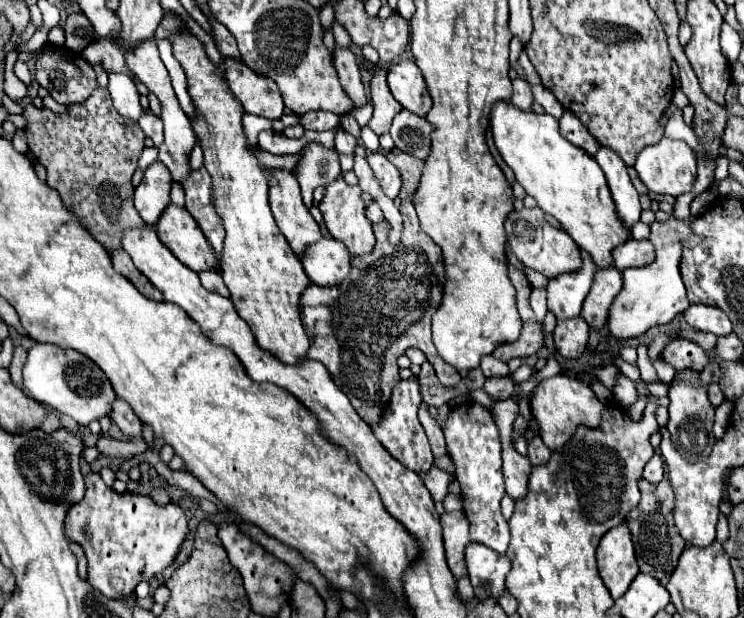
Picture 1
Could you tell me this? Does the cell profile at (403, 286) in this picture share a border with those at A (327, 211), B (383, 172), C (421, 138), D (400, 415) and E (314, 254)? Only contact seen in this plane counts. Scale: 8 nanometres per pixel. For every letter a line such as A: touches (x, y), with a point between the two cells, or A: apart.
A: touches (373, 246)
B: touches (397, 169)
C: touches (408, 153)
D: touches (387, 402)
E: touches (339, 282)

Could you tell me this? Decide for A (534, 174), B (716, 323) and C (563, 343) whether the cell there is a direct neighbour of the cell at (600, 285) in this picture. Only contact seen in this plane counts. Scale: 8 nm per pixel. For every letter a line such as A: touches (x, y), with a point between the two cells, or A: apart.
A: touches (605, 268)
B: apart
C: touches (585, 322)

